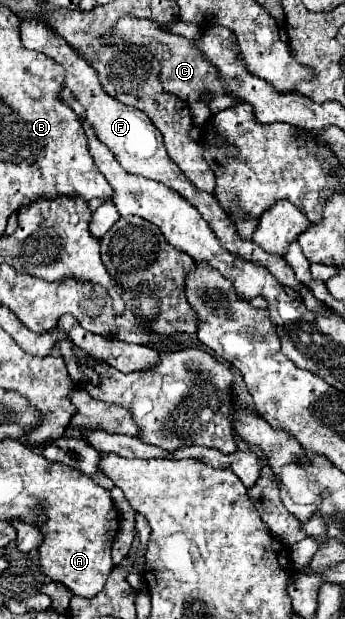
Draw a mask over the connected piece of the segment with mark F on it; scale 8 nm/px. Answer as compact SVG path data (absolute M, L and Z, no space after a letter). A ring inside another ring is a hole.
M22 19L20 21L20 27L22 27L22 43L28 49L42 51L46 57L50 57L52 61L56 61L58 65L62 65L66 69L66 73L64 73L64 87L70 89L72 95L78 99L78 103L84 107L84 121L94 129L96 137L114 153L114 157L118 159L118 163L126 171L130 171L134 175L142 175L146 179L160 181L166 187L170 187L176 193L180 193L208 221L208 225L212 227L212 231L216 233L216 237L218 237L220 245L224 245L224 249L228 249L230 253L240 255L246 261L252 261L252 263L258 263L258 265L266 265L266 269L270 269L270 273L274 273L274 277L278 279L280 285L290 285L290 287L294 287L302 295L304 305L308 309L318 309L318 311L324 309L324 305L318 299L314 299L312 291L304 289L304 285L294 279L294 271L290 269L290 265L280 255L266 253L258 245L254 245L252 241L244 241L244 239L238 237L238 233L234 229L234 223L230 221L230 217L226 217L226 213L222 213L222 207L216 203L214 195L212 193L204 193L194 183L190 183L184 177L184 173L178 169L178 165L168 157L168 153L164 149L164 143L162 143L162 135L152 125L152 121L142 111L138 111L138 109L134 109L130 105L124 105L120 101L114 101L114 97L106 95L106 91L102 89L102 85L98 81L96 69L90 69L90 63L86 59L82 59L80 55L76 55L74 49L62 37L58 37L52 29L48 29L40 21L24 21Z

